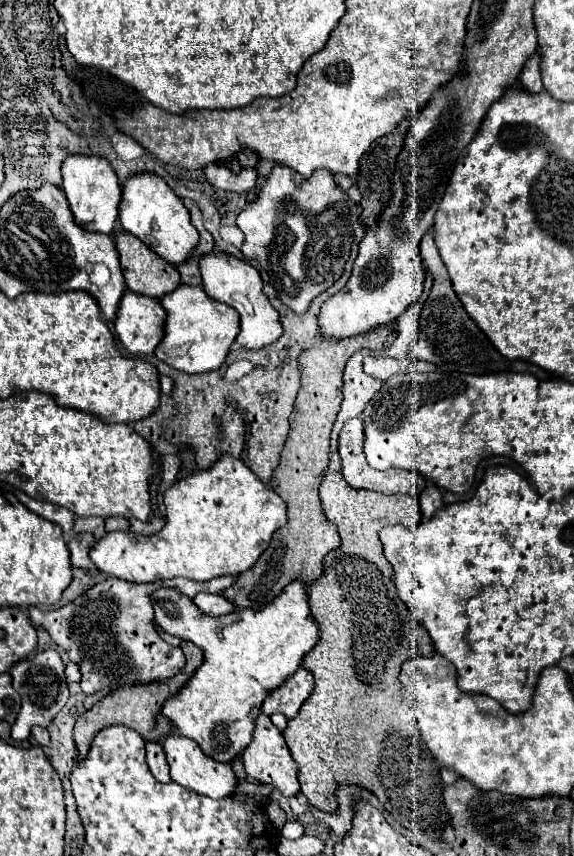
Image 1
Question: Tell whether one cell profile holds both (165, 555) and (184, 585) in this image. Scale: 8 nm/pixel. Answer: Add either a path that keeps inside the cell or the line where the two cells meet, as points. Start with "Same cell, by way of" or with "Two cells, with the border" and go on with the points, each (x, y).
Two cells, with the border (136, 583), (156, 583), (165, 581), (165, 579), (179, 577), (205, 582), (212, 580), (212, 578), (223, 577)

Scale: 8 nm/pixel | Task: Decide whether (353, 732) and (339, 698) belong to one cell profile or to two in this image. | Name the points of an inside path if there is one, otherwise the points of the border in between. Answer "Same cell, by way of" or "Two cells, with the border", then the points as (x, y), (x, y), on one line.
Same cell, by way of (349, 715)

